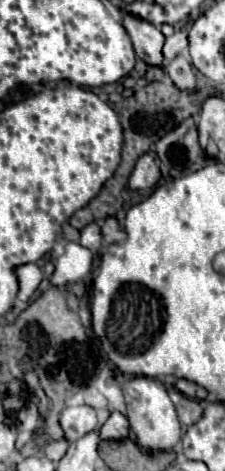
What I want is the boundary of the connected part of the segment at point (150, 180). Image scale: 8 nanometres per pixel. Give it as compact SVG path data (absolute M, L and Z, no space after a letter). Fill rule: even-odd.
M148 152L146 156L142 156L136 166L134 172L130 176L130 190L132 192L140 192L140 190L150 190L160 178L160 168L158 168L158 156L154 156L154 152Z

